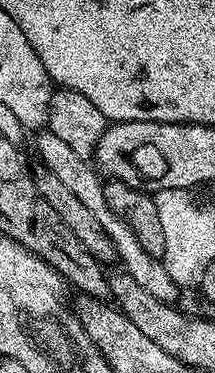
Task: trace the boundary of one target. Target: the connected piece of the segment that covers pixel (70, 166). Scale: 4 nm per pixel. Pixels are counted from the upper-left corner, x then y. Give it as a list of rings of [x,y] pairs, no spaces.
[[[43,129],[34,136],[34,139],[35,151],[39,154],[38,162],[46,167],[49,173],[54,173],[89,208],[89,213],[97,217],[101,229],[105,229],[109,241],[115,246],[115,254],[121,262],[122,270],[128,271],[133,281],[141,285],[141,289],[149,289],[149,293],[153,293],[153,297],[157,297],[162,303],[174,304],[178,300],[180,288],[175,286],[162,262],[156,256],[145,253],[145,249],[141,249],[141,241],[137,241],[137,233],[133,233],[127,222],[114,215],[109,205],[105,205],[104,180],[98,170],[84,156],[73,153],[73,149],[69,149],[69,145],[65,145],[65,141],[57,137],[57,133]]]

